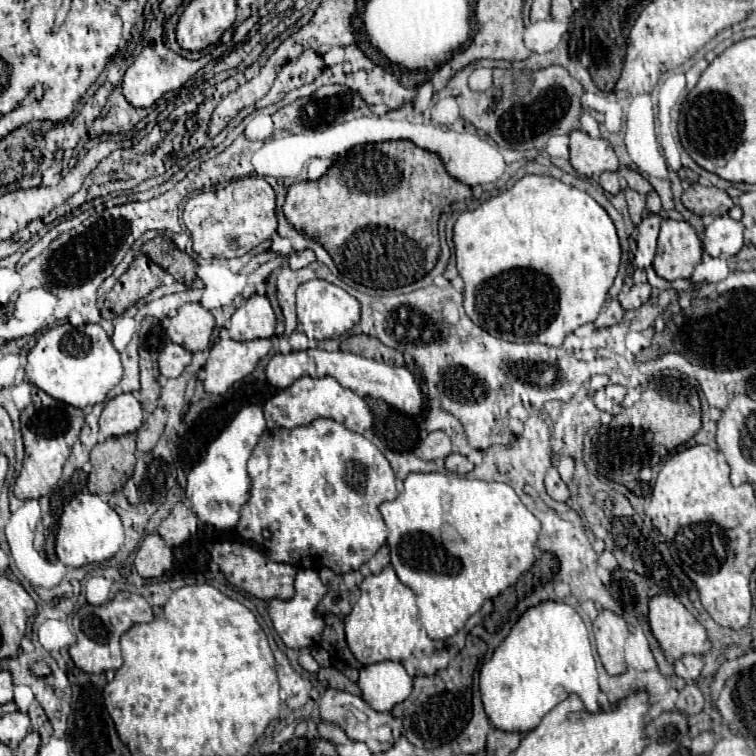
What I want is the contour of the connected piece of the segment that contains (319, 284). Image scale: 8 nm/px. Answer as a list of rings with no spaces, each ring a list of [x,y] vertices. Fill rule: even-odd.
[[[309,280],[297,288],[297,318],[307,338],[339,338],[361,320],[361,304],[355,296],[327,280]]]

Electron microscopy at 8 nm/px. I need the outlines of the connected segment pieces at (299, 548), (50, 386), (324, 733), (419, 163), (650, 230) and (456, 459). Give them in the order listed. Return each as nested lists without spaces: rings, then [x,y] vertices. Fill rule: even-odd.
[[[319,418],[309,426],[297,426],[291,430],[267,430],[253,450],[247,470],[253,480],[253,488],[249,502],[241,508],[237,534],[247,542],[255,542],[265,548],[271,560],[311,570],[327,566],[337,574],[345,574],[369,562],[385,544],[387,528],[379,506],[385,500],[397,498],[397,484],[389,460],[366,436],[355,434],[327,418]],[[261,530],[271,532],[269,540],[261,538]]]
[[[69,322],[47,330],[27,356],[25,374],[31,384],[49,396],[71,404],[75,408],[93,406],[103,402],[113,386],[121,382],[123,366],[119,352],[113,348],[111,338],[99,324],[71,326]]]
[[[320,722],[317,725],[317,730],[320,738],[328,740],[335,745],[343,744],[343,742],[349,740],[349,737],[343,734],[341,728],[328,722]]]
[[[393,140],[355,146],[319,180],[293,184],[283,212],[297,230],[315,240],[319,236],[343,276],[367,288],[391,290],[415,282],[415,274],[421,280],[437,264],[441,198],[467,200],[471,188],[451,178],[435,152],[415,146],[411,140]],[[397,232],[409,240],[397,240]]]
[[[645,214],[643,222],[639,224],[639,236],[637,236],[637,254],[635,254],[635,266],[647,268],[653,262],[657,236],[659,236],[659,214]]]
[[[455,452],[455,454],[449,454],[449,456],[445,458],[445,468],[447,468],[449,472],[459,474],[459,476],[467,476],[467,478],[471,478],[469,474],[471,473],[471,470],[474,469],[474,464],[467,458],[467,456]]]

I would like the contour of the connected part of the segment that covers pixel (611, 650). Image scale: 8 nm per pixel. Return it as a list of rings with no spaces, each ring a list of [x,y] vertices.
[[[599,612],[599,616],[593,622],[595,632],[595,644],[599,658],[607,670],[607,674],[617,676],[627,670],[625,658],[623,658],[623,646],[629,636],[627,622],[621,616],[615,616],[613,612]]]

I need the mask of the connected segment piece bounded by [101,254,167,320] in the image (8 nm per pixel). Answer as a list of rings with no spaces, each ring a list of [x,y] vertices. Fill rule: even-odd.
[[[139,254],[129,266],[129,270],[117,280],[113,290],[107,294],[101,316],[105,320],[113,320],[115,316],[123,314],[137,300],[153,292],[163,282],[165,274],[167,272],[161,266],[151,262],[145,254]]]

